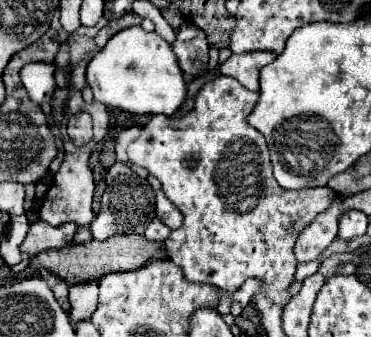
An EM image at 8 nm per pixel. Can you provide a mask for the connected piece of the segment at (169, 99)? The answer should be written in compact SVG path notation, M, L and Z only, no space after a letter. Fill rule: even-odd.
M140 25L120 29L112 35L88 63L86 79L94 97L100 97L100 103L138 115L172 115L186 97L186 83L172 47L158 33L146 33Z

